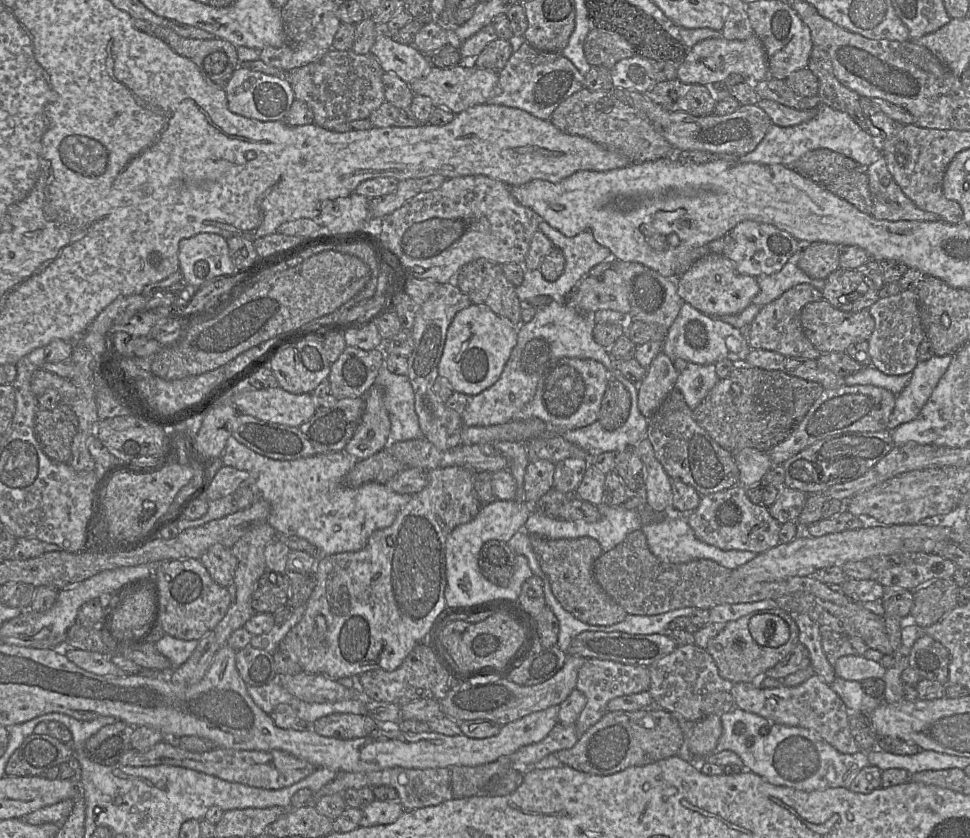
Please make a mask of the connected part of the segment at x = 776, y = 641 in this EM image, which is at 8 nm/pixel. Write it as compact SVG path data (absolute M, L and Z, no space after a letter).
M755 615L750 619L748 627L753 639L761 646L777 648L790 638L788 624L776 615Z

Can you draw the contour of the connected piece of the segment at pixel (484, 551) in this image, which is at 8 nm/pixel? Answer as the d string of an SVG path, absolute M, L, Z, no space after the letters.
M489 540L481 547L477 565L481 574L499 587L509 585L516 564L516 553L507 542Z

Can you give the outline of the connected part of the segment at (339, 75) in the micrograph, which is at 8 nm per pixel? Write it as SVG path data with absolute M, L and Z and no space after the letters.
M330 49L321 59L291 70L286 78L290 82L295 98L305 102L312 110L314 123L331 130L334 127L354 120L366 119L386 100L382 76L384 74L378 59L368 54L356 54L352 50L337 51Z

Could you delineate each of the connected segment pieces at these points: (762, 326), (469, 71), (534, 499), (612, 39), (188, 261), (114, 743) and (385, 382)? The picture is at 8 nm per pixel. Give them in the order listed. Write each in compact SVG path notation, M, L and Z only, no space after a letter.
M798 284L779 298L764 305L750 323L748 344L751 349L766 349L784 356L817 360L822 354L806 337L801 325L801 311L811 302L822 300L822 293L809 284Z
M461 63L451 68L432 67L423 77L409 83L415 95L429 97L436 108L445 108L455 115L476 105L487 103L498 85L499 72Z
M547 460L529 462L524 476L524 501L535 505L544 494L553 488L555 464Z
M594 27L583 45L585 58L591 66L611 69L620 60L635 55L633 47L623 36Z
M200 233L179 243L179 270L190 289L198 289L219 276L237 273L226 239L216 233Z
M117 720L102 727L86 742L84 750L93 761L103 765L115 765L131 749L134 726Z
M383 360L375 384L384 391L390 419L389 443L423 438L414 408L414 392L407 375L391 373Z

